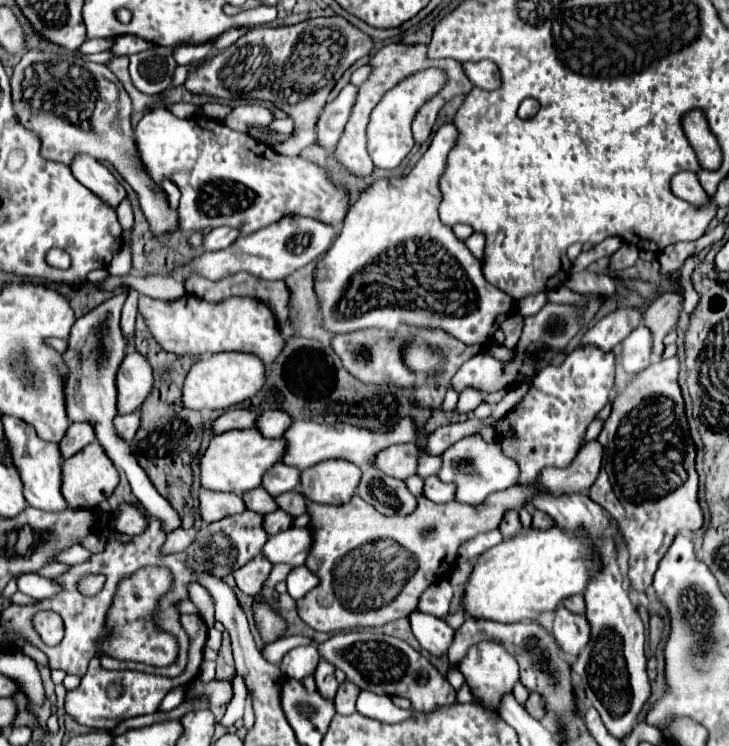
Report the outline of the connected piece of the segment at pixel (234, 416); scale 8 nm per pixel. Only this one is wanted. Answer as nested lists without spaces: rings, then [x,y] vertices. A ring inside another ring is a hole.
[[[228,410],[224,412],[220,418],[216,418],[212,422],[212,434],[222,434],[222,432],[228,432],[228,430],[234,430],[234,428],[254,428],[254,422],[256,422],[256,412],[252,410]]]

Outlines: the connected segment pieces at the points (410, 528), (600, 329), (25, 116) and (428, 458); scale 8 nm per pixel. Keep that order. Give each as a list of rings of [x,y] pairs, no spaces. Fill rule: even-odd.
[[[516,484],[508,490],[488,496],[484,504],[477,506],[460,504],[454,500],[434,504],[428,498],[420,496],[416,510],[408,516],[384,516],[356,494],[350,498],[350,502],[340,506],[308,504],[310,524],[316,526],[316,542],[312,542],[312,554],[308,554],[308,562],[304,562],[304,566],[314,576],[318,576],[320,582],[302,600],[298,600],[298,616],[318,632],[342,632],[366,626],[376,628],[408,616],[414,610],[420,594],[446,572],[440,568],[454,566],[452,560],[450,564],[448,560],[444,562],[448,554],[452,558],[458,546],[474,538],[478,532],[497,529],[502,522],[504,510],[524,508],[536,496],[536,490],[538,486],[532,484]],[[376,540],[394,540],[398,546],[408,550],[398,558],[398,568],[392,566],[388,572],[384,572],[384,576],[354,574],[354,570],[358,568],[348,568],[344,570],[344,574],[336,572],[336,568],[342,564],[344,558],[348,558],[352,550],[358,550],[362,544],[372,544]],[[410,564],[414,564],[412,572]]]
[[[624,306],[624,308],[616,308],[614,312],[610,312],[608,316],[600,318],[582,338],[580,346],[586,344],[594,344],[602,350],[614,350],[618,352],[620,342],[640,324],[642,320],[642,312],[636,306]]]
[[[30,50],[22,56],[10,78],[16,118],[26,130],[32,130],[40,138],[40,154],[46,160],[70,166],[76,154],[86,154],[100,162],[114,164],[114,168],[136,190],[152,232],[162,234],[176,230],[176,210],[170,210],[164,190],[158,188],[144,172],[132,130],[128,126],[124,130],[122,120],[118,120],[118,84],[118,78],[104,64],[100,68],[90,68],[80,58],[52,60],[48,54],[36,50]]]
[[[422,452],[420,458],[418,458],[418,476],[424,480],[432,474],[436,474],[440,470],[440,456],[432,456],[432,454],[426,454]]]

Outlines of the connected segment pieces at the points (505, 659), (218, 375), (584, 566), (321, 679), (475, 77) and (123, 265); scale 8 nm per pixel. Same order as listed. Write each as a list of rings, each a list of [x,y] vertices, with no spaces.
[[[480,642],[468,650],[468,656],[460,662],[460,672],[464,674],[464,682],[472,690],[474,704],[498,716],[500,702],[506,694],[510,694],[518,682],[518,664],[516,660],[498,644],[498,642]]]
[[[218,352],[204,360],[192,364],[184,386],[182,386],[182,402],[190,410],[226,410],[252,398],[256,390],[264,386],[264,364],[254,354],[242,352]]]
[[[552,526],[550,530],[522,530],[514,538],[508,538],[478,556],[464,584],[460,608],[466,618],[502,624],[536,620],[542,612],[554,610],[564,598],[582,594],[594,570],[594,554],[582,538],[574,538],[558,526]]]
[[[320,660],[316,672],[314,672],[314,680],[316,680],[316,688],[320,690],[320,694],[324,694],[324,698],[334,698],[336,696],[336,678],[334,678],[334,666],[328,664],[326,660]]]
[[[480,60],[480,62],[464,62],[464,72],[468,74],[470,82],[484,90],[496,90],[500,88],[500,70],[492,60]]]
[[[124,244],[124,246],[116,252],[114,260],[110,262],[108,272],[110,272],[112,276],[128,276],[130,268],[132,268],[132,250]]]

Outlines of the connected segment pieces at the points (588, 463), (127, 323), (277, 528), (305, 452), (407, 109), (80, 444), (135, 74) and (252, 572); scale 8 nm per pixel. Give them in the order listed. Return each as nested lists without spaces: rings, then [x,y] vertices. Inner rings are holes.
[[[592,440],[580,448],[576,454],[576,462],[566,466],[566,470],[556,470],[550,466],[540,472],[540,490],[548,490],[548,494],[578,494],[586,492],[594,480],[598,478],[602,466],[602,444]]]
[[[134,288],[128,290],[128,300],[122,308],[122,320],[120,320],[120,328],[122,328],[122,334],[126,338],[126,342],[130,342],[130,338],[134,336],[134,322],[136,322],[136,306],[138,306],[138,292]]]
[[[276,510],[268,516],[264,516],[264,530],[268,530],[268,536],[278,534],[282,530],[288,530],[290,524],[292,524],[292,518],[284,510]]]
[[[404,418],[394,430],[390,430],[386,434],[376,434],[376,432],[356,428],[350,424],[342,424],[342,422],[316,424],[316,422],[298,420],[298,422],[292,422],[292,426],[284,432],[282,438],[286,440],[286,454],[284,454],[282,462],[288,466],[296,466],[298,470],[306,470],[318,462],[332,460],[332,458],[344,458],[344,460],[354,462],[356,466],[364,468],[364,466],[372,466],[376,452],[380,452],[382,448],[386,448],[390,444],[398,444],[398,442],[416,442],[416,428],[410,418]]]
[[[424,70],[418,72],[406,80],[402,80],[398,86],[389,90],[374,108],[372,116],[370,116],[370,124],[368,124],[368,154],[374,162],[376,168],[384,168],[384,170],[394,170],[400,166],[400,162],[410,154],[414,147],[414,138],[412,138],[412,130],[410,124],[428,98],[432,98],[446,82],[446,76],[442,70]]]
[[[72,422],[70,428],[66,430],[64,438],[60,440],[60,452],[62,458],[70,458],[76,452],[80,452],[84,446],[94,442],[94,428],[88,426],[86,422]]]
[[[152,48],[152,50],[146,50],[146,52],[140,52],[140,54],[130,56],[130,77],[132,82],[134,82],[134,86],[139,91],[146,95],[154,95],[169,88],[171,83],[172,86],[182,86],[182,84],[186,82],[188,74],[190,74],[190,70],[196,68],[196,66],[200,66],[200,64],[204,62],[204,60],[200,60],[200,62],[192,62],[192,64],[186,64],[186,66],[178,66],[178,68],[176,68],[177,63],[172,54],[170,54],[170,50],[172,50],[172,48]]]
[[[262,556],[252,558],[252,562],[248,562],[248,566],[242,566],[240,570],[234,572],[236,588],[248,596],[256,596],[264,584],[264,580],[268,578],[270,570],[272,570],[272,564],[266,558],[262,558]]]

